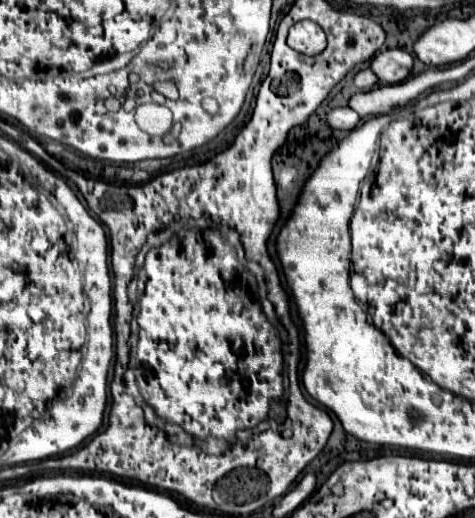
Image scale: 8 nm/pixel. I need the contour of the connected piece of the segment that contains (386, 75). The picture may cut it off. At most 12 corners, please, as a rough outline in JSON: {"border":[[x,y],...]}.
{"border":[[384,50],[370,60],[382,84],[406,80],[414,58]]}

